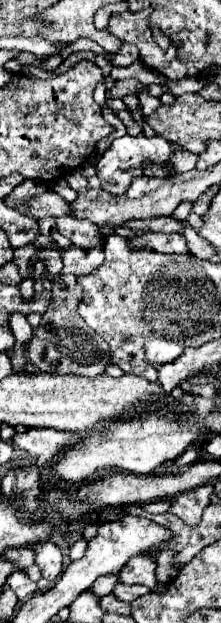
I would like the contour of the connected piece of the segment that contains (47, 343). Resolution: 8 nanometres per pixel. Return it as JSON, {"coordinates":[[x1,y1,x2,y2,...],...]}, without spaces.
{"coordinates":[[58,275,52,283,52,305,42,315,38,329,28,345,28,359,46,373,72,373,82,377,96,377,110,365,108,343,94,333,78,315,78,303,82,301,84,287,74,275]]}

